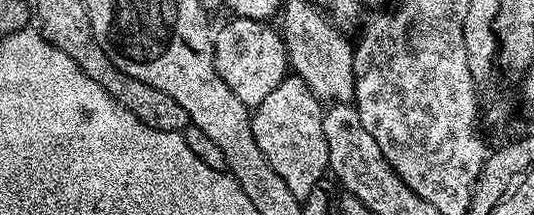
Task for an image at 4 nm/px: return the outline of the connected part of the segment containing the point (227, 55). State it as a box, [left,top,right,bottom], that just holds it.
[213,16,290,107]

